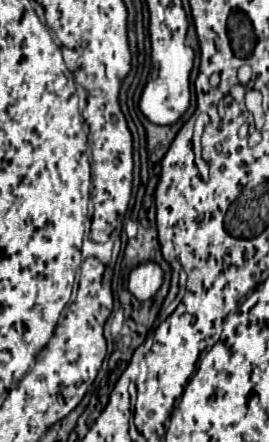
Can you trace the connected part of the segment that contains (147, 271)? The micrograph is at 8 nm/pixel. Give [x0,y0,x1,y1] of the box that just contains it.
[128,261,164,301]

